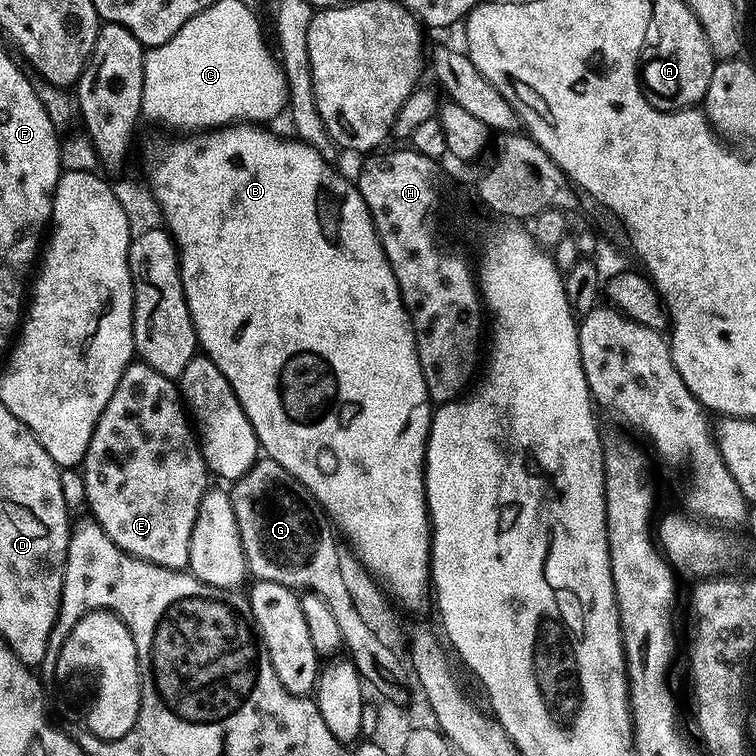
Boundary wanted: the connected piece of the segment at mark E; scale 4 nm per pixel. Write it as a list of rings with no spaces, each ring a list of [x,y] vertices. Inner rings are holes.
[[[143,362],[128,365],[122,382],[96,423],[84,455],[82,475],[86,486],[84,499],[87,511],[92,511],[89,512],[91,519],[100,523],[105,534],[123,552],[162,568],[188,568],[190,540],[200,503],[210,487],[210,473],[179,387],[169,377],[158,374],[158,370]]]

